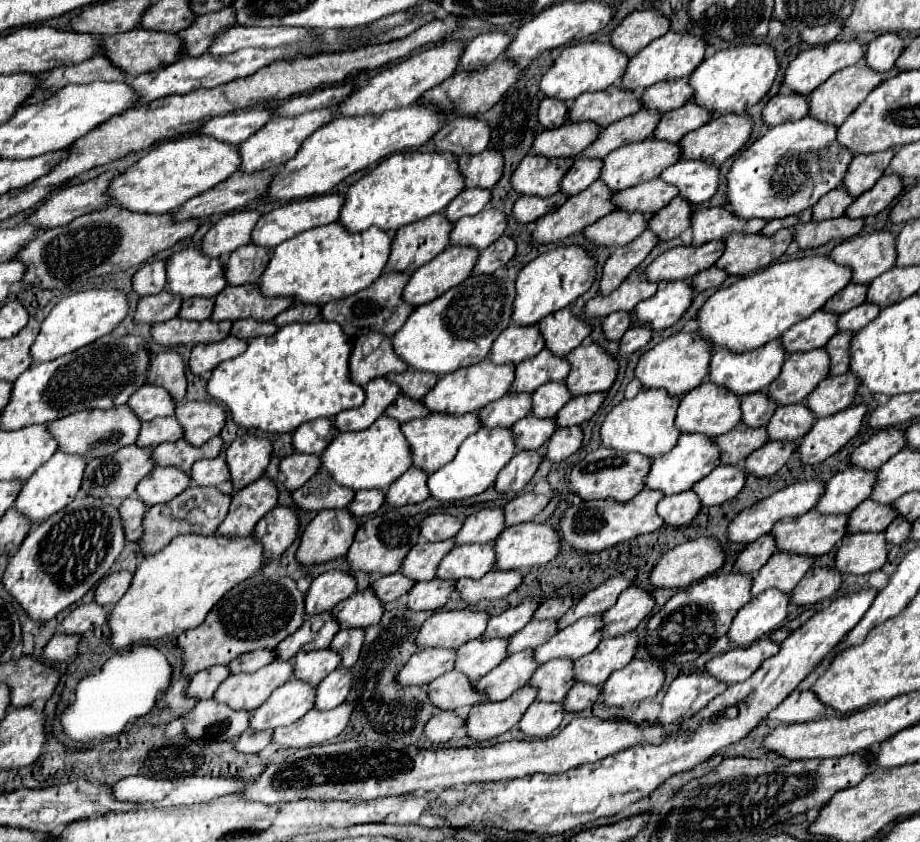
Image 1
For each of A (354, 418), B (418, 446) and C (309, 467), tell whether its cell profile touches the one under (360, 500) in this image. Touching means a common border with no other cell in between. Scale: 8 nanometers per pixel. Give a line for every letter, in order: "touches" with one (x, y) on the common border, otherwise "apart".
A: apart
B: apart
C: apart

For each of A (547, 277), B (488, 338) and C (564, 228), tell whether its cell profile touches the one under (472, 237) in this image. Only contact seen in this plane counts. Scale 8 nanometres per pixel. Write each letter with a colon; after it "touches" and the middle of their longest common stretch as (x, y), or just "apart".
A: apart
B: apart
C: apart

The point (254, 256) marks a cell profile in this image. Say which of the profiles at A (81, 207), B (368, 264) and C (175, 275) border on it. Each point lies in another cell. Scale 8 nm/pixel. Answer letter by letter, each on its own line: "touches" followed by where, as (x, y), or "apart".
A: apart
B: touches (267, 265)
C: touches (225, 272)

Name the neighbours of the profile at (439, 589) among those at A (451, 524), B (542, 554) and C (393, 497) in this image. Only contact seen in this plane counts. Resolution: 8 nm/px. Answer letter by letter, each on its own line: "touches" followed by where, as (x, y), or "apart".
A: apart
B: apart
C: apart

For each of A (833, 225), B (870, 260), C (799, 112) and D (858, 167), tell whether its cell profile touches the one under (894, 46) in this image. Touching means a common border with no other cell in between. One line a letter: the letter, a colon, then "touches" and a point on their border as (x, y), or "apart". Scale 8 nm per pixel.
A: apart
B: apart
C: apart
D: apart

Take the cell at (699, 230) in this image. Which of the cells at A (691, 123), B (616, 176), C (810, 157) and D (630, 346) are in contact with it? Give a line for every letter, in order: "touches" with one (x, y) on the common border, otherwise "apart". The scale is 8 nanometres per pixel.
A: apart
B: apart
C: touches (745, 217)
D: apart

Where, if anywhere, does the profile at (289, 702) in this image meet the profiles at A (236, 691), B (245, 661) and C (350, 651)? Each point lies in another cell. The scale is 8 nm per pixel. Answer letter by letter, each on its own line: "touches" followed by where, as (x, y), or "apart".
A: touches (271, 693)
B: apart
C: apart

